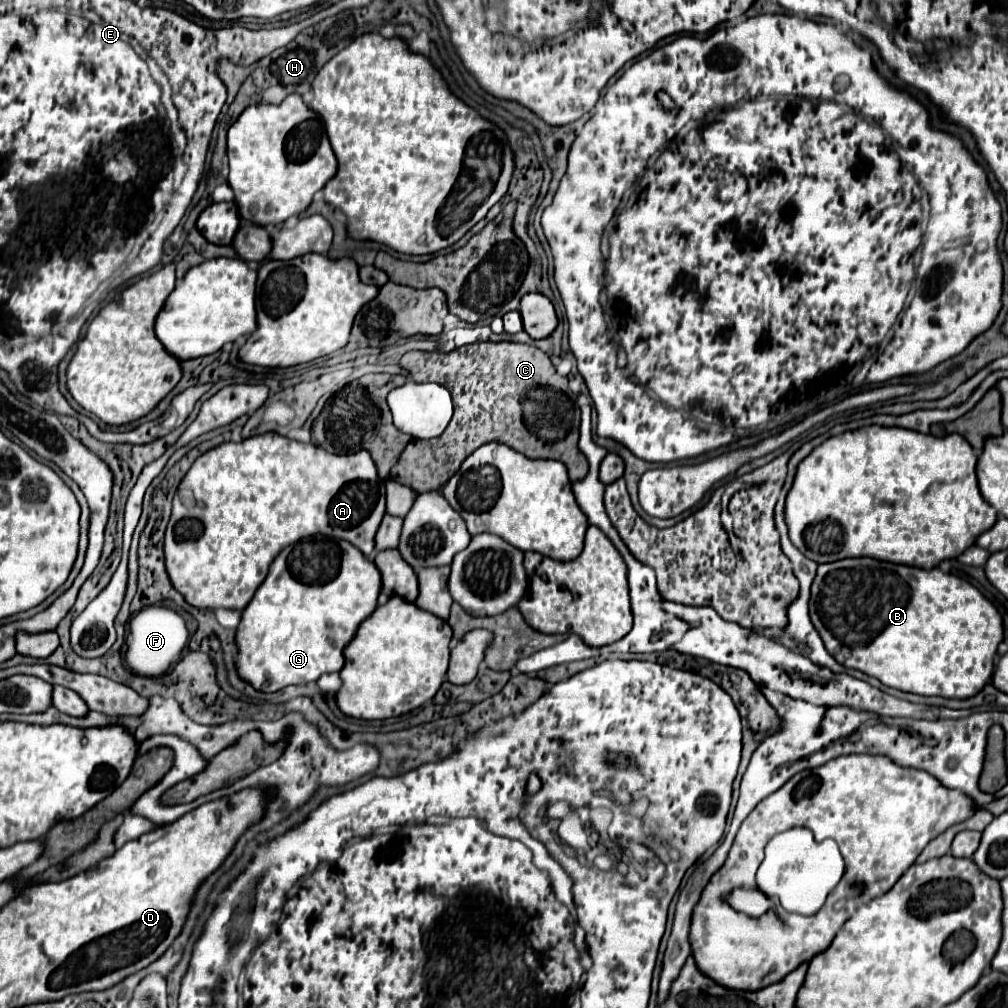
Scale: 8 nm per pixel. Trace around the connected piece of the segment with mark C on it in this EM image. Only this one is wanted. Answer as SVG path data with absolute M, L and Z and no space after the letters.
M511 341L473 343L471 351L487 351L487 355L495 359L495 371L503 375L503 383L515 391L515 399L519 399L519 415L523 415L523 427L519 427L519 447L523 447L523 453L527 457L553 457L563 461L571 481L587 475L587 457L577 447L581 409L575 403L575 395L569 391L567 377L561 377L555 371L549 355L533 345Z

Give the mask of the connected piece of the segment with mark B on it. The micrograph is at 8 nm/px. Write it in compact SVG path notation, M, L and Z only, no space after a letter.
M855 557L855 559L841 559L833 563L823 563L817 567L817 575L811 585L811 599L809 599L809 617L815 629L819 631L827 651L833 655L837 663L849 669L857 669L865 675L871 675L879 679L883 685L917 693L917 695L939 695L939 697L953 697L953 699L967 699L969 695L975 695L983 689L983 685L989 681L993 673L993 657L997 653L997 645L1003 641L1003 621L997 609L965 579L959 579L957 575L943 573L941 569L919 569L911 565L897 565L887 561L877 561L871 557Z

